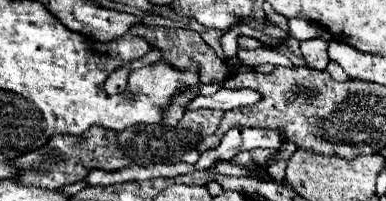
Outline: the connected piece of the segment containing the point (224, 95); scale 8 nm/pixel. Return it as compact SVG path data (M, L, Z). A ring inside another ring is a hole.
M220 88L214 96L196 96L186 110L198 110L198 108L214 108L214 110L232 110L232 108L240 108L240 106L248 106L258 98L260 94L256 90L226 90Z

